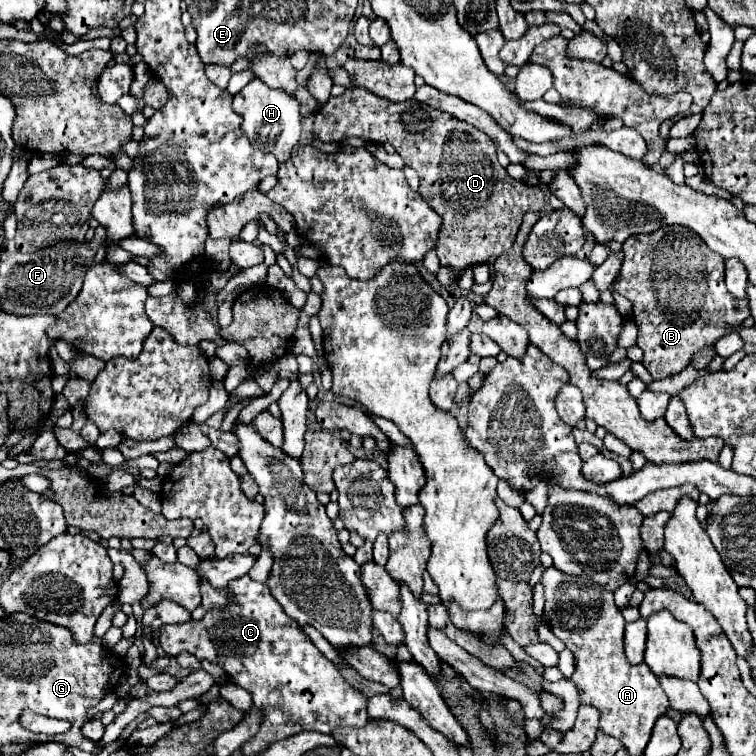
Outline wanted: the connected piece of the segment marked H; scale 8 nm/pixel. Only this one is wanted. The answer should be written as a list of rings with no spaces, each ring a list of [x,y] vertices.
[[[253,79],[237,95],[233,95],[233,107],[243,117],[243,131],[251,139],[251,145],[267,147],[269,153],[273,153],[279,161],[285,161],[301,135],[299,99],[295,95],[287,95],[285,91],[275,91],[267,87],[261,79]]]

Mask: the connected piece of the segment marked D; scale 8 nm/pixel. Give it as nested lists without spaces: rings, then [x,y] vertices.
[[[351,87],[343,95],[331,97],[321,107],[321,111],[315,115],[313,135],[319,141],[345,141],[349,137],[361,137],[363,141],[391,143],[395,147],[395,151],[405,159],[405,165],[417,171],[421,179],[421,185],[419,185],[421,197],[443,219],[439,229],[439,239],[437,239],[437,255],[441,265],[465,269],[471,265],[487,263],[489,257],[497,257],[509,251],[515,243],[523,215],[527,211],[541,211],[545,205],[545,195],[539,187],[527,187],[527,183],[515,181],[513,177],[509,177],[507,169],[501,167],[497,161],[497,151],[493,141],[483,131],[479,131],[477,127],[471,127],[469,123],[463,123],[461,119],[455,119],[453,115],[431,109],[415,99],[407,99],[403,103],[391,103],[389,99],[379,99],[371,95],[371,91],[363,87]]]

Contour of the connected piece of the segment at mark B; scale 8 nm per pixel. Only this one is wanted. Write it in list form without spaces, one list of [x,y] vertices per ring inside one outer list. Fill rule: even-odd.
[[[663,227],[659,231],[653,231],[651,235],[637,235],[635,239],[627,239],[623,243],[623,267],[621,267],[621,277],[619,281],[613,283],[613,289],[617,293],[621,293],[625,299],[629,299],[633,303],[633,315],[635,315],[635,325],[639,329],[639,337],[637,337],[637,345],[643,349],[645,357],[643,357],[643,365],[647,367],[647,371],[653,375],[653,379],[665,379],[671,375],[677,375],[679,371],[683,371],[689,365],[689,359],[693,357],[695,351],[701,351],[707,345],[713,345],[721,335],[725,335],[725,327],[729,325],[741,325],[747,317],[749,317],[749,305],[747,299],[735,299],[733,295],[729,295],[729,291],[725,289],[723,283],[723,263],[725,259],[721,255],[715,255],[705,243],[703,239],[699,239],[699,235],[695,235],[695,231],[687,231],[687,227]]]

